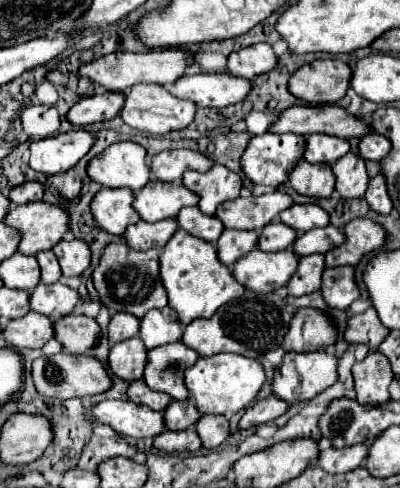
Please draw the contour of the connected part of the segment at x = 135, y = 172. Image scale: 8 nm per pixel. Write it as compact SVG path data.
M118 142L90 160L88 174L108 188L130 188L138 192L150 180L146 148L136 142Z

